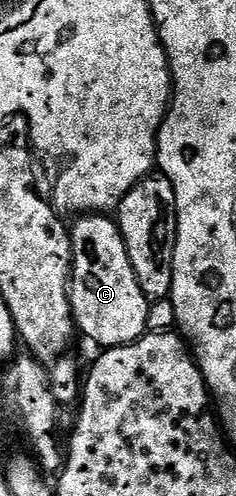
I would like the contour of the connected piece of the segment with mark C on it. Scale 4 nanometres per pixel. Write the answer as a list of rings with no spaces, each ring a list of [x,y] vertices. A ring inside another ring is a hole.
[[[82,214],[77,217],[78,220],[69,229],[70,245],[74,251],[74,266],[72,275],[70,277],[70,309],[74,312],[74,323],[77,331],[82,332],[94,344],[99,344],[99,349],[105,350],[107,348],[119,348],[125,344],[134,344],[137,340],[141,340],[143,336],[147,335],[146,323],[148,322],[148,310],[150,309],[151,301],[146,299],[144,290],[140,290],[140,282],[136,282],[136,270],[132,270],[132,262],[128,258],[128,250],[124,246],[124,238],[122,232],[118,228],[117,223],[109,215],[106,214]]]

